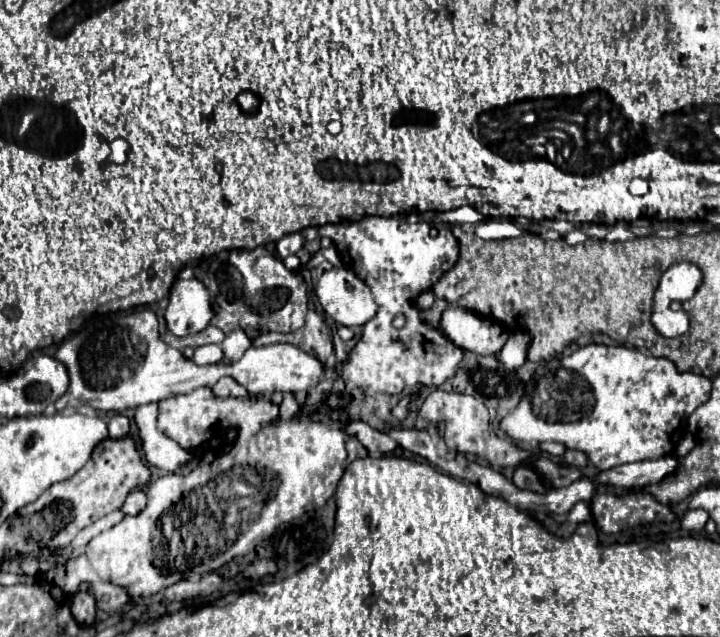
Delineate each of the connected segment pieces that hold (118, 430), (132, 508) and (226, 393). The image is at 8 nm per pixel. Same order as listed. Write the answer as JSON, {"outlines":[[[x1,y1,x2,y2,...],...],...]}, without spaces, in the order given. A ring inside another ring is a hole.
{"outlines":[[[114,415,108,423,108,435,112,439,118,439,118,437,126,437,128,435,128,419,124,415]],[[136,489,126,497,126,501,122,505,122,511,126,515,136,515,136,513,144,511,144,505,146,505,146,495,144,495,142,489]],[[222,377,216,381,216,385,212,385,212,393,216,397,248,397,248,391,240,387,232,377]]]}

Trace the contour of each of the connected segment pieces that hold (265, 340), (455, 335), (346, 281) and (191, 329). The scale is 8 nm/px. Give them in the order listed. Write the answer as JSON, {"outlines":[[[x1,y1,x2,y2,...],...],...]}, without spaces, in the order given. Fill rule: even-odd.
{"outlines":[[[310,311,306,325,302,329,298,329,296,333,264,333,258,339,254,339,252,345,260,347,260,345,268,345,268,343,292,343,292,345,300,347,302,351,308,351,308,353,320,357,326,363,334,351,328,333,330,333,330,327,322,321,322,317,314,311]],[[450,305,440,319,442,333,460,349,476,355,496,355,510,332,488,318]],[[346,269,324,271,316,285,316,297,327,317,346,327,358,327,376,313,368,285]],[[178,279,170,291,164,319,168,331,178,337,186,337,206,329,212,319,210,293,196,279]]]}

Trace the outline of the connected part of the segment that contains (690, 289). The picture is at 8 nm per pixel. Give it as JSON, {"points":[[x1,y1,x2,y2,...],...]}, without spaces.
{"points":[[676,263,670,265,658,283,658,289,654,293,654,315,652,315,652,325,658,331,666,331,666,327,674,327,674,323,666,323,666,307,672,303,688,301,696,289,702,283,702,273,696,265,692,263]]}

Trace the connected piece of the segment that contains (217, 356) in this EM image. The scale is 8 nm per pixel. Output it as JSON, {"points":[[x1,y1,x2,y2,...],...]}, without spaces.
{"points":[[202,345,194,349,194,363,196,365,214,365,224,359,222,347,220,345]]}

